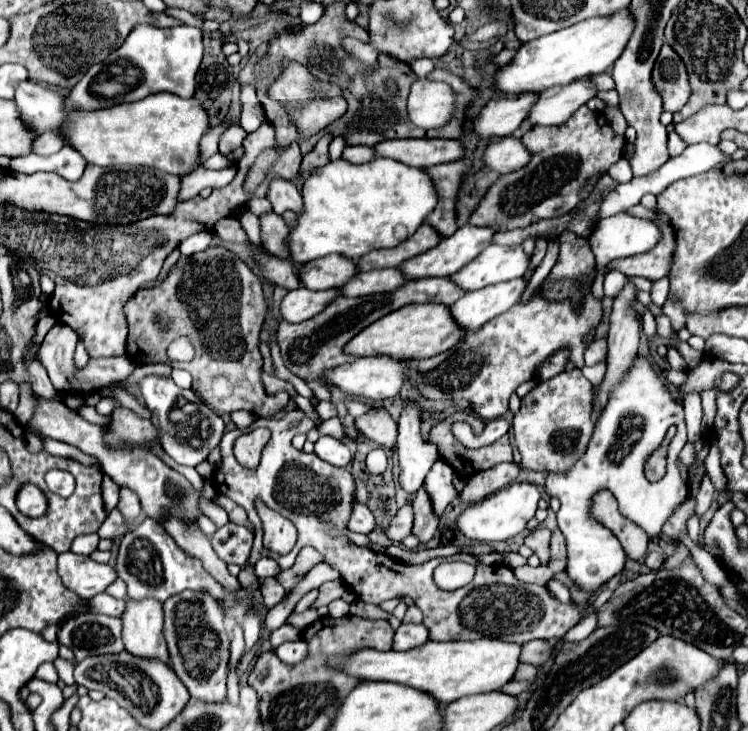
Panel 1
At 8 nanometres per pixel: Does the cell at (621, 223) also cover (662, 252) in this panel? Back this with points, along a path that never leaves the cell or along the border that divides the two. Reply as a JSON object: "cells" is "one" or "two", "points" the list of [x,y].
{"cells":"two","points":[[605,273],[605,267],[609,261],[641,254],[644,250],[652,249],[660,241],[660,229],[656,224],[645,218],[630,214]]}

